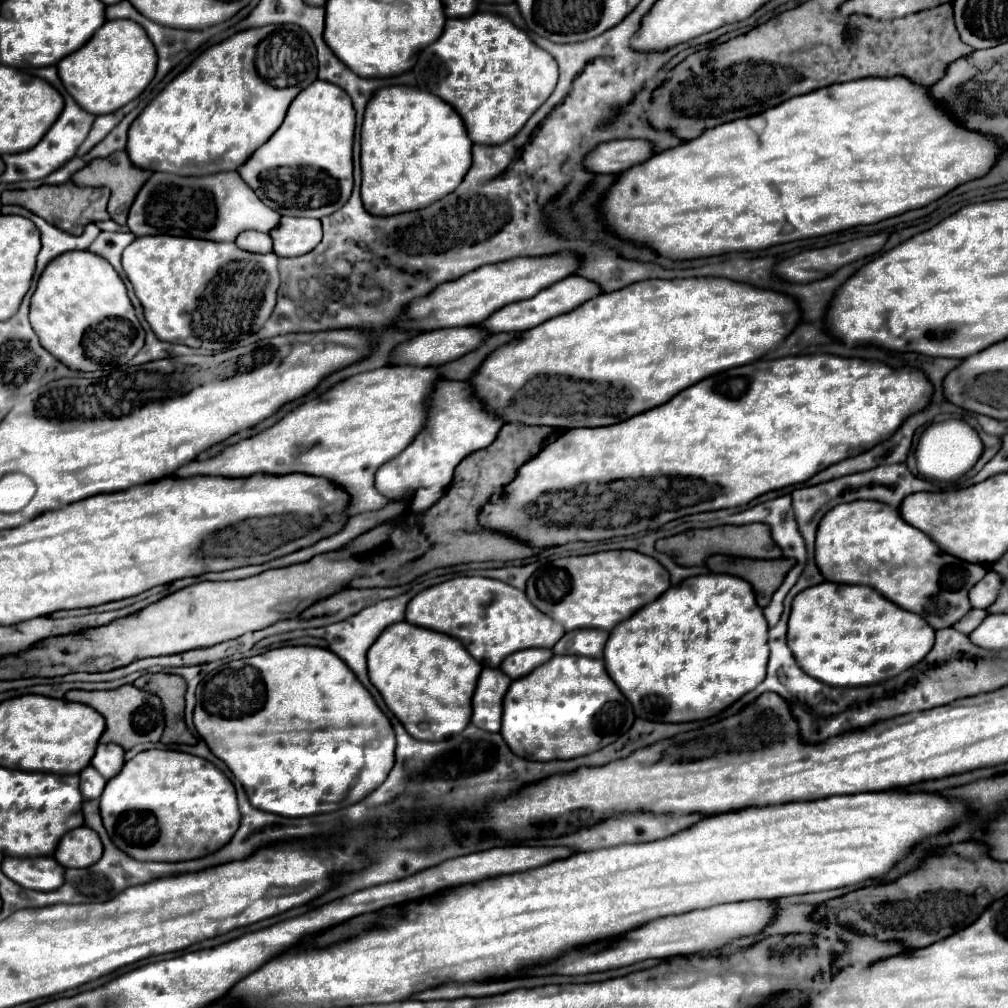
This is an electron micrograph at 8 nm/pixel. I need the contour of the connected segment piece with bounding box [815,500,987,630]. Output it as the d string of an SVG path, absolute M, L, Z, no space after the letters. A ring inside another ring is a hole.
M871 500L837 504L821 518L821 524L817 528L817 540L815 540L815 564L821 570L825 580L837 582L837 584L871 586L877 592L881 592L885 598L895 602L897 606L925 618L935 630L953 626L959 618L963 618L971 610L967 592L969 588L973 588L973 584L977 584L987 574L985 566L981 564L971 564L941 552L929 536L909 526L901 518L897 508L881 502L871 502Z

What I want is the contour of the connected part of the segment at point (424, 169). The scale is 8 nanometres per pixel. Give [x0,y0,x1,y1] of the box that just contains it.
[361,86,471,216]

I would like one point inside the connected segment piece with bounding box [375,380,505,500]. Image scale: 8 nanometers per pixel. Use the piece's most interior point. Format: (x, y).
(459, 423)

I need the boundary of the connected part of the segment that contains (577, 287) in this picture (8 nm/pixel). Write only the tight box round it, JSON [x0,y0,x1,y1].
[485,276,603,334]

